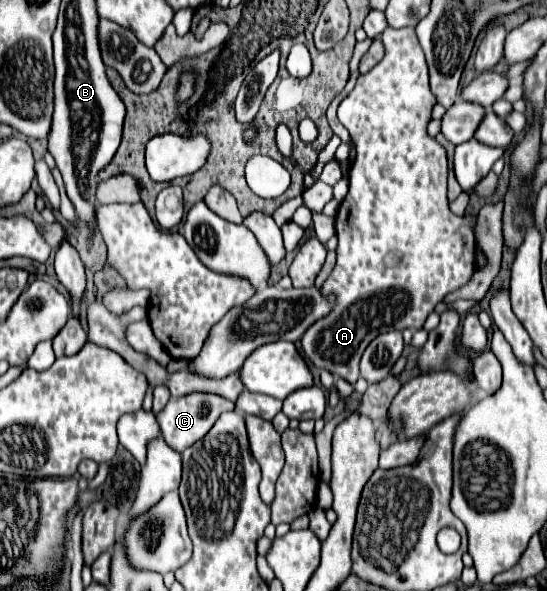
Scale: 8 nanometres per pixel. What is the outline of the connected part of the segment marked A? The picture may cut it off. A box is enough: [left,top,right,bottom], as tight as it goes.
[301,27,475,385]

